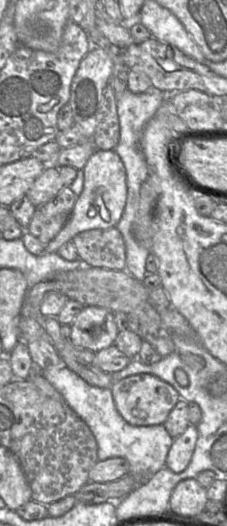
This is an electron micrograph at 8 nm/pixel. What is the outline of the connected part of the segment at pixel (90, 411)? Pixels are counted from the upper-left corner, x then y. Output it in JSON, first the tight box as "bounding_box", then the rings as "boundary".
{"bounding_box":[39,364,174,484],"boundary":[[[63,364],[39,371],[90,428],[97,442],[98,461],[114,457],[126,459],[129,463],[128,475],[137,477],[140,484],[165,466],[174,438],[168,434],[164,425],[130,425],[117,411],[111,389],[90,385]]]}

